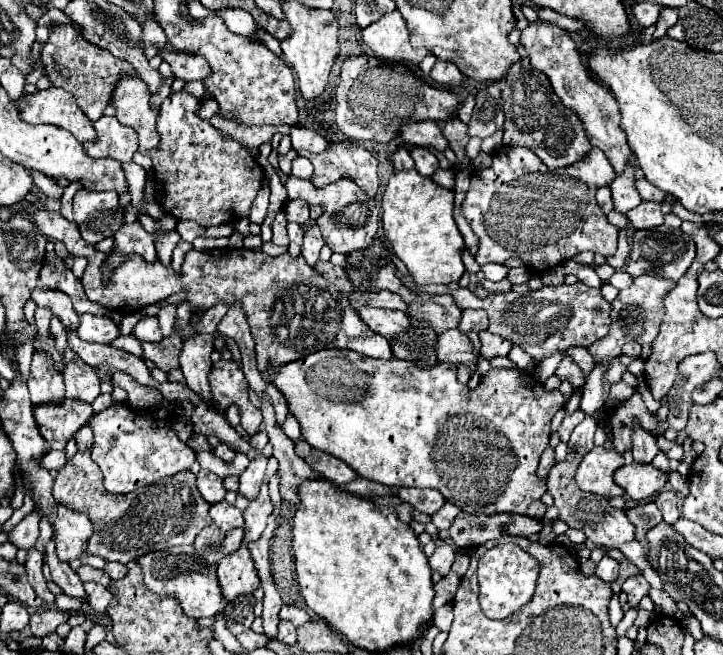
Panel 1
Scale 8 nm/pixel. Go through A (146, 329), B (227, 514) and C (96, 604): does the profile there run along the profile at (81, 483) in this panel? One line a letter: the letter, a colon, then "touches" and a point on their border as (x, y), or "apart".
A: apart
B: touches (209, 514)
C: apart

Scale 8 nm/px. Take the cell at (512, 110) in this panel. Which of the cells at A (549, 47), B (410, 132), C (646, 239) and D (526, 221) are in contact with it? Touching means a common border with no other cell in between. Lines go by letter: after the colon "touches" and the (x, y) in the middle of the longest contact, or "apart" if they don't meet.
A: touches (574, 114)
B: apart
C: apart
D: touches (543, 161)

